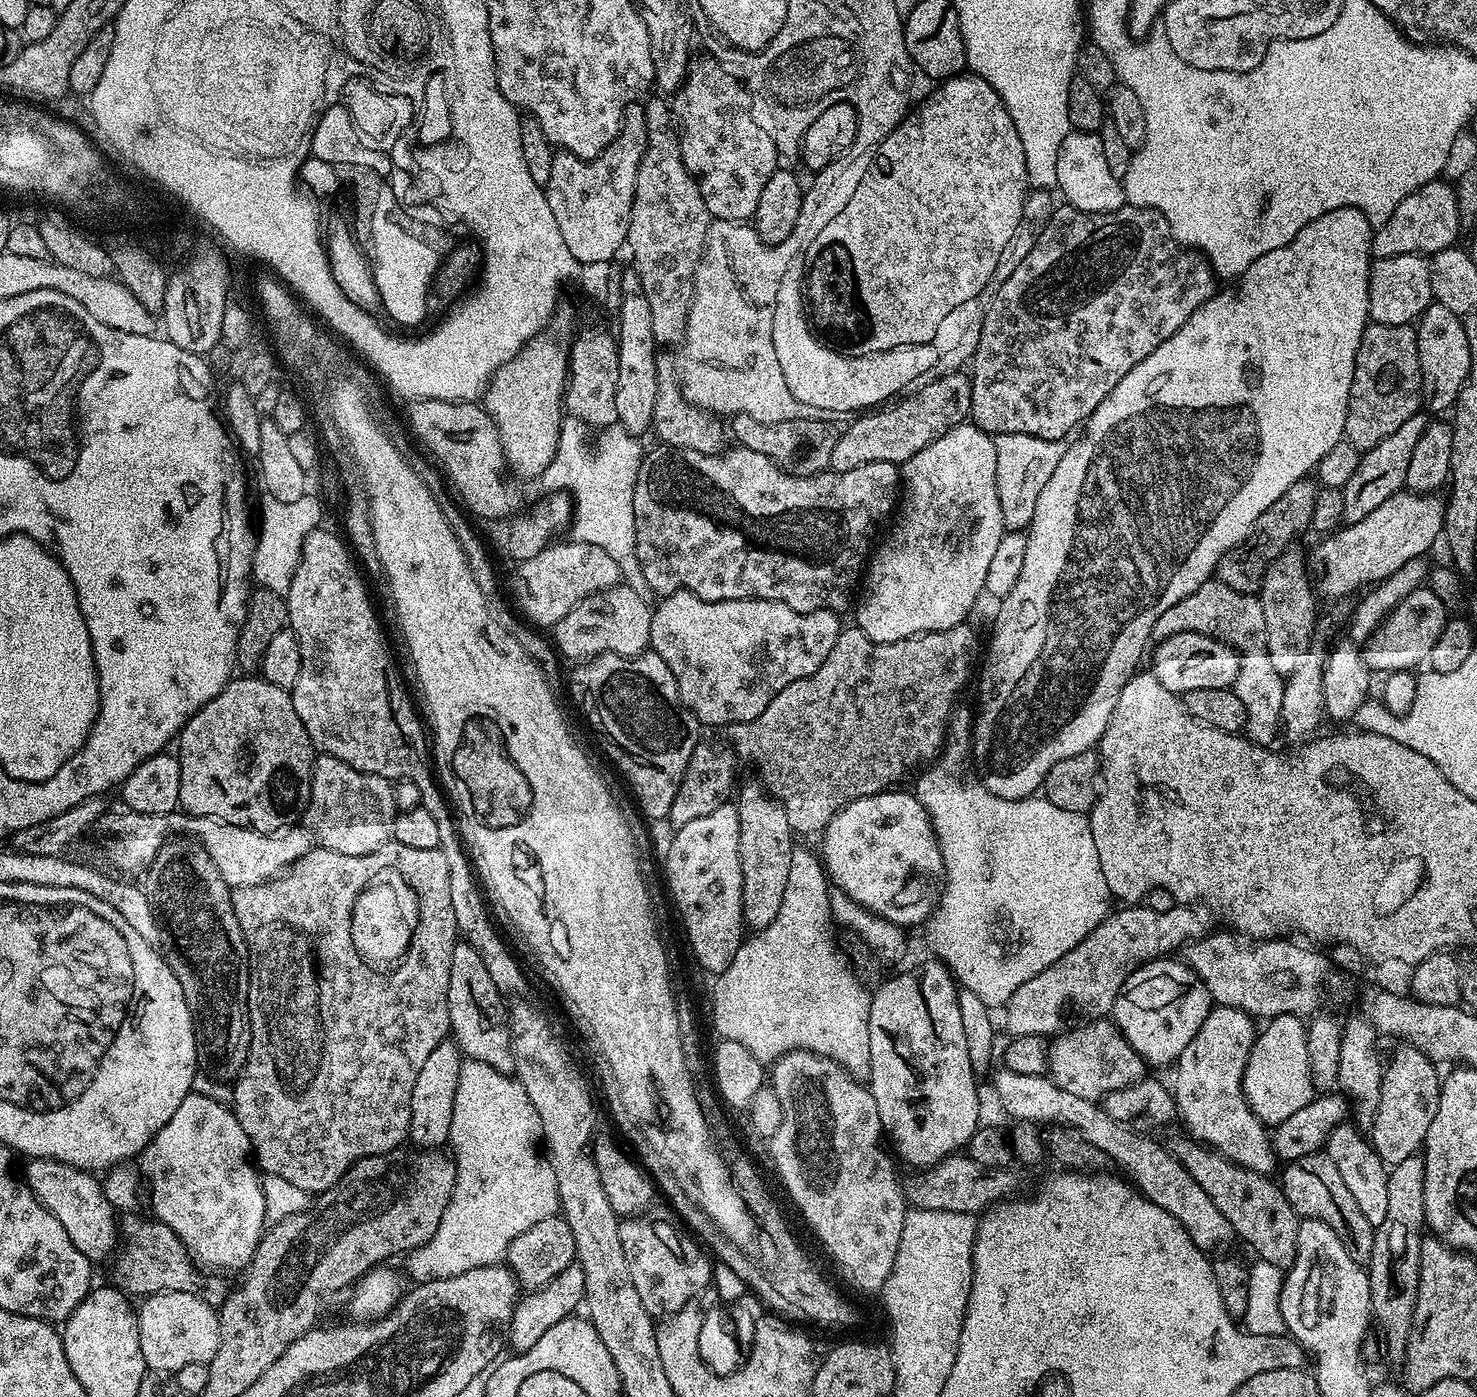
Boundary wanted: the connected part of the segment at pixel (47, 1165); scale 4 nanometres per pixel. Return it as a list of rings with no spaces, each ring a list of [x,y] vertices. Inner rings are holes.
[[[29,1159],[25,1164],[28,1165],[25,1166],[24,1172],[22,1168],[22,1176],[29,1190],[38,1198],[38,1202],[44,1205],[46,1211],[54,1214],[58,1222],[62,1222],[62,1230],[66,1230],[66,1234],[70,1234],[70,1242],[74,1246],[78,1246],[78,1250],[82,1250],[82,1254],[86,1254],[93,1262],[104,1260],[109,1255],[108,1260],[118,1244],[118,1212],[106,1198],[103,1183],[97,1177],[95,1180],[92,1177],[95,1175],[91,1171],[75,1168],[57,1160]]]

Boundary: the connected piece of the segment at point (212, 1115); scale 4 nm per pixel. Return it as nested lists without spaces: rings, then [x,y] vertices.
[[[193,1090],[182,1102],[182,1106],[178,1106],[178,1110],[174,1114],[174,1118],[170,1118],[170,1122],[166,1122],[166,1126],[162,1126],[162,1130],[158,1130],[158,1134],[154,1134],[151,1142],[145,1146],[144,1151],[138,1157],[138,1168],[142,1173],[143,1179],[146,1181],[146,1196],[152,1199],[151,1215],[156,1220],[165,1223],[171,1228],[174,1234],[185,1244],[185,1248],[191,1256],[192,1260],[205,1273],[209,1272],[236,1272],[247,1269],[252,1263],[252,1255],[258,1246],[260,1237],[266,1231],[266,1198],[263,1197],[263,1182],[261,1173],[258,1171],[258,1165],[252,1154],[250,1146],[250,1138],[246,1138],[246,1130],[242,1130],[242,1126],[238,1122],[236,1113],[232,1111],[227,1103],[219,1104],[212,1096],[203,1096],[199,1090]]]

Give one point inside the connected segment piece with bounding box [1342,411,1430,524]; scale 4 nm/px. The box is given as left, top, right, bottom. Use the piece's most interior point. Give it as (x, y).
(1382, 471)

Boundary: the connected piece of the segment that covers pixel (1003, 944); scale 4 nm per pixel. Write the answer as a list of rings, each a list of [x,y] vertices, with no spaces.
[[[964,702],[957,703],[948,719],[948,734],[944,737],[944,748],[940,751],[939,756],[919,773],[921,776],[916,780],[914,794],[918,798],[918,802],[922,802],[922,806],[930,814],[944,863],[944,890],[940,894],[939,904],[936,905],[936,909],[932,911],[932,915],[926,921],[928,940],[932,943],[933,950],[936,951],[933,953],[947,964],[949,972],[952,973],[959,987],[978,994],[978,998],[982,998],[982,1002],[986,1002],[989,1008],[996,1010],[1008,1003],[1014,990],[1018,990],[1018,986],[1030,982],[1030,978],[1034,978],[1036,974],[1042,974],[1042,970],[1046,970],[1046,966],[1054,966],[1054,962],[1058,962],[1058,958],[1062,958],[1062,954],[1070,954],[1070,950],[1074,950],[1074,946],[1078,946],[1107,918],[1110,911],[1110,905],[1108,905],[1110,893],[1106,886],[1106,878],[1102,878],[1102,866],[1098,863],[1098,850],[1094,847],[1094,834],[1090,830],[1090,822],[1085,813],[1061,810],[1060,807],[1054,806],[1054,802],[1045,800],[1039,795],[1027,796],[1024,800],[998,798],[998,794],[990,794],[990,790],[986,790],[983,779],[964,780],[964,775],[970,772],[968,763],[972,755],[973,719],[973,705],[970,706]]]

